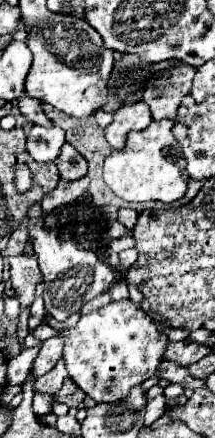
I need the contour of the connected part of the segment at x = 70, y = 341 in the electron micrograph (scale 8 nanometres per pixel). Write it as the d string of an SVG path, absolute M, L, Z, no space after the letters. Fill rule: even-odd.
M130 300L110 302L108 306L82 316L74 328L66 329L62 338L64 338L64 360L70 378L96 402L116 402L126 398L130 388L148 380L156 372L168 346L168 338L156 328L156 324L146 316L146 312L136 308Z

